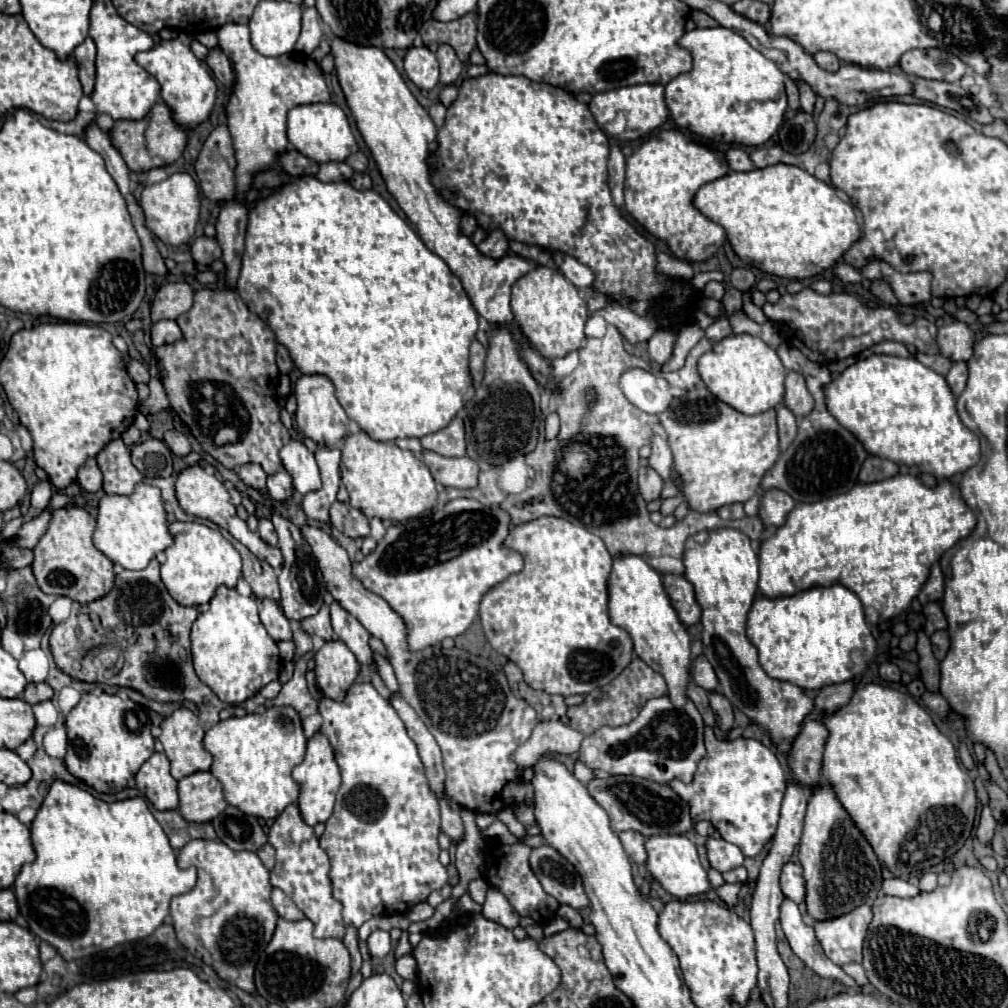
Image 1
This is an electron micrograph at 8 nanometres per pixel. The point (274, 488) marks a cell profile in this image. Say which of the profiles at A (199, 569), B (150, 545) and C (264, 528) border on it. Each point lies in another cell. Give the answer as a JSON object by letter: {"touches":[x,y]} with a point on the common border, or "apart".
{"A":"apart","B":"apart","C":"apart"}

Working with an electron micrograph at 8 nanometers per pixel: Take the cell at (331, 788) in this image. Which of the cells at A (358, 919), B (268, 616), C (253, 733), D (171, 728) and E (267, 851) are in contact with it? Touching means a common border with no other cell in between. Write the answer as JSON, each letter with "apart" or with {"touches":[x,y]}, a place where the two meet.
{"A":{"touches":[338,770]},"B":"apart","C":{"touches":[294,767]},"D":"apart","E":"apart"}

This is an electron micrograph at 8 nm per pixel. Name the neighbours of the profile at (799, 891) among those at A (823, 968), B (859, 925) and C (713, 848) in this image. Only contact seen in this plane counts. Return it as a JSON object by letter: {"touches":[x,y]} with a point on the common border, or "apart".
{"A":{"touches":[792,900]},"B":"apart","C":"apart"}

